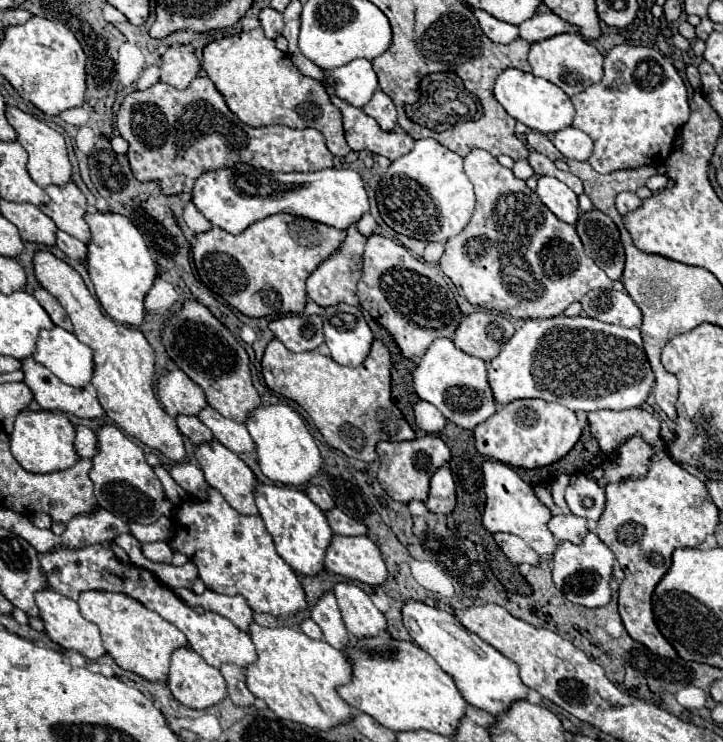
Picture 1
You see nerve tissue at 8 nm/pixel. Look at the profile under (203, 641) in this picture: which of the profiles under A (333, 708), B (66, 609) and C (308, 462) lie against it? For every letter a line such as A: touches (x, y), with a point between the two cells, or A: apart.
A: touches (254, 647)
B: touches (62, 594)
C: apart

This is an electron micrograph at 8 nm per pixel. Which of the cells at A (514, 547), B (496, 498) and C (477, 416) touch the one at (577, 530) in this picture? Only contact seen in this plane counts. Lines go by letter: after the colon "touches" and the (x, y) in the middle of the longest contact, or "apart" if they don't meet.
A: apart
B: touches (550, 530)
C: apart

